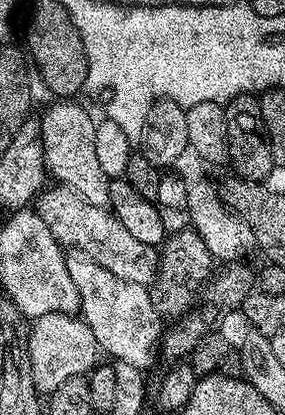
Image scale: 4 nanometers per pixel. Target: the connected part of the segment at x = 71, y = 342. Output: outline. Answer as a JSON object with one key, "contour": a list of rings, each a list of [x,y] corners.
{"contour":[[[50,312],[31,319],[28,330],[33,382],[41,395],[53,394],[58,384],[66,384],[66,380],[85,377],[97,365],[96,337],[83,318]]]}

